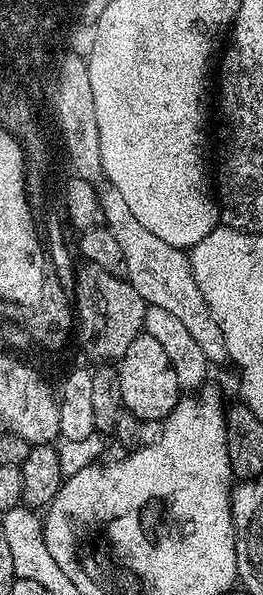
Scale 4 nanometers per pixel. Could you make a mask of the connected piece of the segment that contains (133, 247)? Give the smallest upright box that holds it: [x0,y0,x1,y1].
[98,186,230,365]

